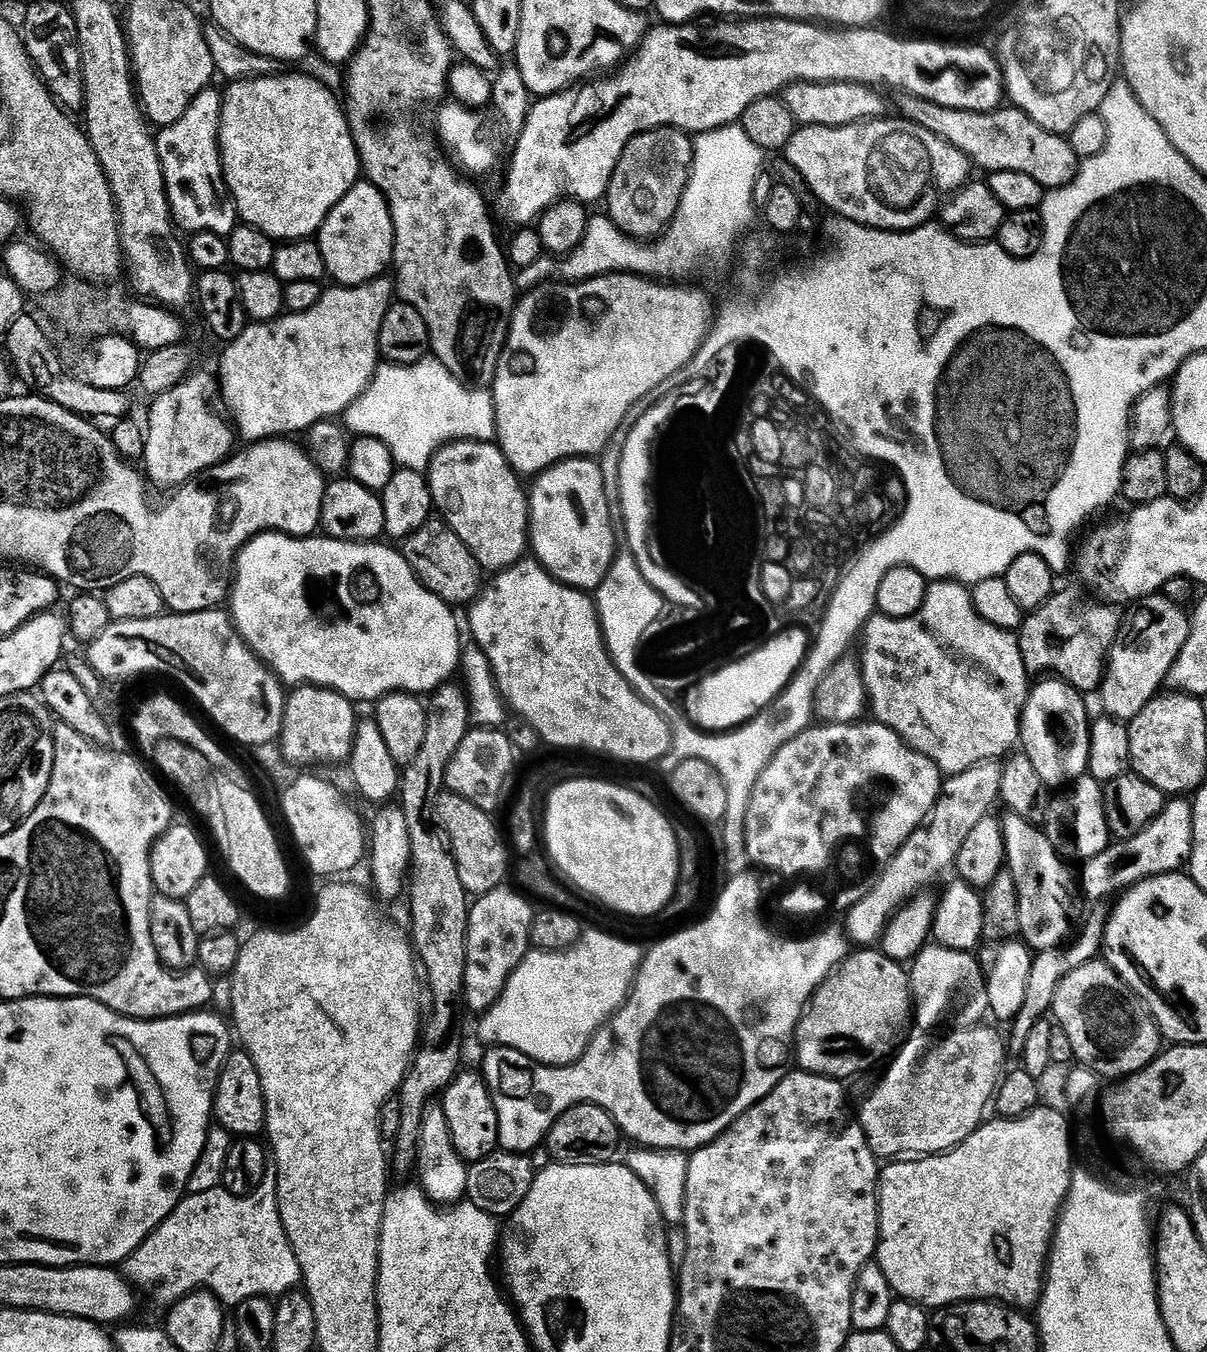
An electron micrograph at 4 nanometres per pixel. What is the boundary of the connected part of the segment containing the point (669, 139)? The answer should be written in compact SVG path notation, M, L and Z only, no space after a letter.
M655 128L639 132L634 138L630 138L626 150L622 150L622 158L618 158L618 166L614 166L606 197L606 215L614 222L618 231L626 233L634 240L652 242L671 226L692 173L693 151L693 137L681 128Z

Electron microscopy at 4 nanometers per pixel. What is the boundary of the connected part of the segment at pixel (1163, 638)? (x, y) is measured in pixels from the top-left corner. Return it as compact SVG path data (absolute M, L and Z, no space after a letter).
M1165 594L1146 596L1131 605L1132 613L1123 617L1120 633L1112 644L1098 696L1104 699L1103 711L1113 720L1135 718L1165 687L1170 666L1178 658L1190 627L1190 616Z

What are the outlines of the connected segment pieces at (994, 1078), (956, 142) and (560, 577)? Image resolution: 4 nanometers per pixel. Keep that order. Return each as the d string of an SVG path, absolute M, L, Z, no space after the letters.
M973 1026L952 1030L949 1036L927 1040L924 1036L905 1039L902 1047L891 1057L884 1077L872 1088L872 1093L858 1104L858 1119L877 1157L923 1158L951 1152L958 1145L969 1140L985 1123L984 1111L989 1111L996 1090L1005 1075L1004 1056L1006 1040L992 1028Z
M907 94L897 95L896 108L903 119L914 122L930 134L938 134L942 142L950 142L954 150L962 150L966 158L977 169L985 168L985 173L1001 172L1002 170L1018 170L1018 174L1030 174L1034 182L1038 182L1046 190L1064 188L1075 178L1078 171L1078 158L1063 135L1038 126L1038 122L1026 115L1022 109L1015 106L1001 106L993 112L975 112L974 110L954 110L950 106L938 106L938 102L926 102L917 96Z
M573 458L546 469L531 481L528 492L528 535L530 552L552 575L553 580L581 590L595 590L606 578L618 555L616 532L612 529L612 512L608 509L608 492L604 489L605 472L592 458Z

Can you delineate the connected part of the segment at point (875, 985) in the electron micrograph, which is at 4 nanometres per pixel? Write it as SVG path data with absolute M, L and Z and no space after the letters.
M856 950L849 955L843 964L837 967L836 971L820 985L820 988L812 996L808 1002L808 1007L804 1009L804 1014L800 1018L800 1024L796 1028L794 1037L794 1060L803 1071L812 1072L816 1076L829 1076L831 1080L848 1082L851 1076L860 1076L863 1072L868 1072L875 1066L879 1060L887 1061L901 1047L902 1041L905 1039L904 1031L908 1028L908 1020L914 1016L914 1001L912 998L912 985L910 983L909 973L906 971L905 965L899 960L891 960L883 950Z

